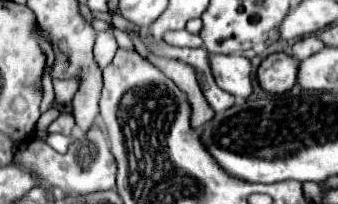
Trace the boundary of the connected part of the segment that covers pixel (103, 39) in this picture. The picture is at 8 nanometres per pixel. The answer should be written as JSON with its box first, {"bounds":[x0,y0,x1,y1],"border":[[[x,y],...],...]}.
{"bounds":[93,29,117,69],"border":[[[111,29],[99,31],[93,53],[95,53],[95,59],[99,61],[99,67],[101,67],[101,69],[115,57],[115,51],[117,51],[117,41],[115,41]]]}

